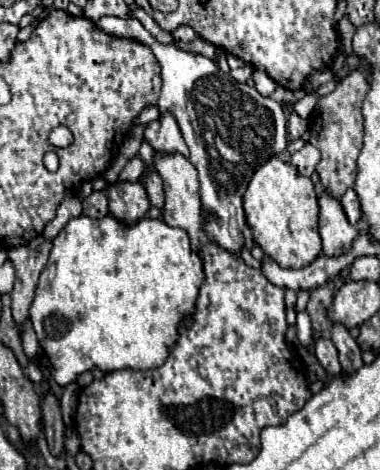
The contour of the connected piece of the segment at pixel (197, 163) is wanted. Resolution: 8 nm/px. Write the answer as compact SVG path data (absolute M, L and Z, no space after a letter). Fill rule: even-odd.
M154 45L152 49L154 57L158 59L162 67L162 93L158 97L160 113L172 111L176 117L180 131L184 135L184 141L190 149L190 163L198 169L200 179L200 195L202 195L202 213L214 215L204 223L204 231L210 241L216 241L220 247L228 251L240 253L240 247L244 243L242 227L246 223L244 215L244 189L248 189L248 181L252 179L252 173L268 161L268 157L274 157L282 153L288 145L288 131L284 133L284 123L288 121L284 117L284 109L278 101L270 97L262 97L254 87L248 83L238 83L232 79L232 75L222 73L212 59L206 59L202 55L184 53L174 45Z

